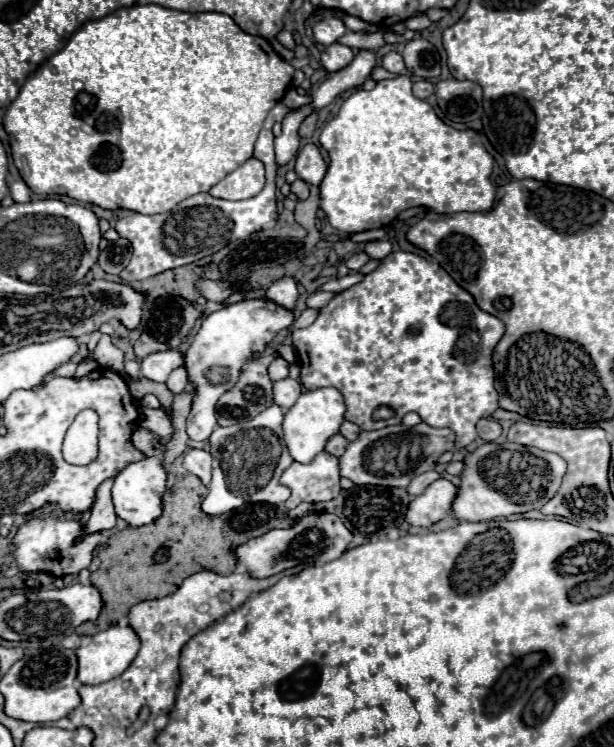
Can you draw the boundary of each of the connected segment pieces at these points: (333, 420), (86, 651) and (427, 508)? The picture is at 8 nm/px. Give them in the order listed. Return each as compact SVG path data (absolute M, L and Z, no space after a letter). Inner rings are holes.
M334 387L316 389L316 391L304 391L296 405L286 411L284 415L284 441L288 445L290 455L298 463L312 463L312 459L324 451L328 439L336 433L340 433L340 425L346 421L346 403L340 391Z
M112 625L106 631L96 633L96 641L76 649L78 681L84 683L84 685L100 685L100 683L106 683L110 679L116 679L118 675L122 675L130 667L130 663L134 661L138 649L140 649L140 641L138 641L136 633L130 627Z
M438 479L408 505L406 521L410 525L430 527L452 515L452 499L456 499L456 485L448 479Z

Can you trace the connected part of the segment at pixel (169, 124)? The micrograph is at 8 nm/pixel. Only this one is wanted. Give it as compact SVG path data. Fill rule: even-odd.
M134 5L118 9L102 19L88 21L82 25L68 45L58 51L54 57L44 61L32 77L26 79L22 85L18 97L10 103L4 115L4 129L10 135L10 149L14 163L26 181L26 185L36 195L68 195L76 201L98 205L102 209L130 209L144 215L156 215L156 213L168 213L172 211L180 201L210 191L212 185L222 181L228 173L232 173L236 167L240 167L244 161L252 157L256 137L264 125L264 119L268 111L282 101L284 93L290 87L294 75L294 67L284 61L270 41L264 37L254 37L244 33L232 17L224 13L184 13L166 9L160 5ZM76 81L82 83L82 91L78 91L74 85Z

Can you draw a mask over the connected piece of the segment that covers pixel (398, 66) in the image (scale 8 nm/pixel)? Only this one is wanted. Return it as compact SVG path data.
M388 53L388 55L384 55L382 57L382 67L386 69L386 71L390 71L390 73L396 73L396 75L400 75L400 73L404 73L404 59L402 59L402 55L398 55L398 53Z

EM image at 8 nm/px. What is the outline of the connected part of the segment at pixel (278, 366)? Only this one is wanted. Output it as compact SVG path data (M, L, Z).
M282 357L274 359L274 361L270 363L270 367L268 367L268 373L270 373L270 379L272 379L272 381L286 379L286 377L288 377L288 363L286 363Z

